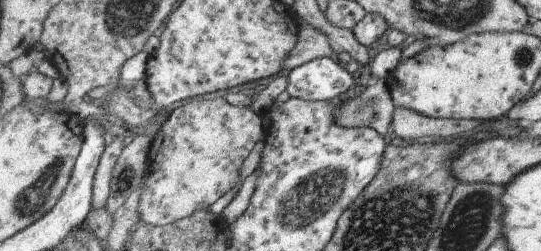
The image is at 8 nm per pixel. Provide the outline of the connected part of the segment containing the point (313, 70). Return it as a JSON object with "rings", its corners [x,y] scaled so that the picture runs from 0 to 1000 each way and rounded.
{"rings":[[[610,223],[580,235],[538,279],[530,303],[536,386],[579,402],[614,402],[638,382],[662,319]]]}

